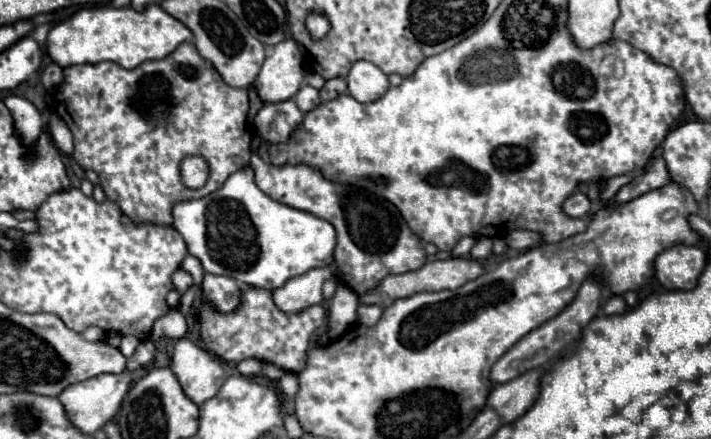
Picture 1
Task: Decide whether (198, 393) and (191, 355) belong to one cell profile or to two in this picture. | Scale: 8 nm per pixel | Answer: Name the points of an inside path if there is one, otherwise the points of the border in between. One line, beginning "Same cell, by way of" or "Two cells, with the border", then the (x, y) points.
Same cell, by way of (200, 377), (195, 371)

